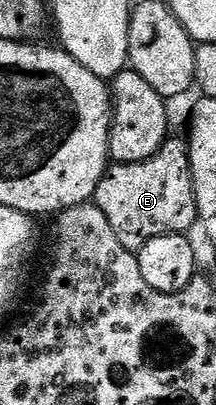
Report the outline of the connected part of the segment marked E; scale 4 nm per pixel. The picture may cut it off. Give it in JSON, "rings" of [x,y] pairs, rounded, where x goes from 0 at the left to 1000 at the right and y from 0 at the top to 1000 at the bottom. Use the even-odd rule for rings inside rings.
{"rings":[[[819,336],[769,343],[769,353],[685,395],[648,405],[528,405],[495,417],[435,477],[431,501],[500,533],[500,553],[537,570],[537,585],[574,612],[611,620],[653,617],[685,593],[764,578],[861,578],[921,546],[917,506],[898,481],[898,437],[880,432],[880,365],[856,348],[843,351]]]}

